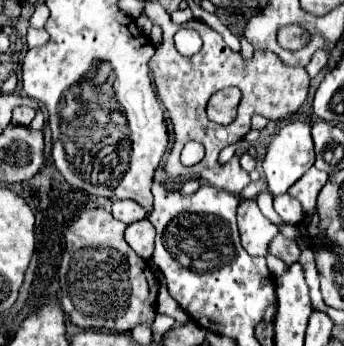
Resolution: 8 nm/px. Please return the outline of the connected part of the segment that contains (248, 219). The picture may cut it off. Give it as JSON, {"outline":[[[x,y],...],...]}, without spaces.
{"outline":[[[242,200],[238,206],[238,230],[244,250],[250,256],[266,256],[270,240],[278,234],[272,224],[256,206],[256,200]]]}

